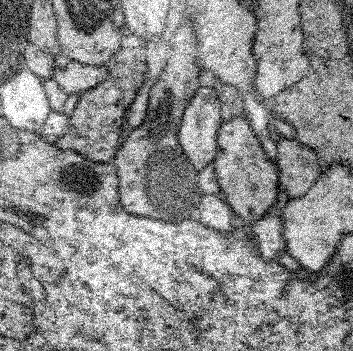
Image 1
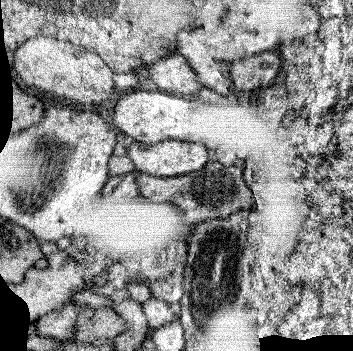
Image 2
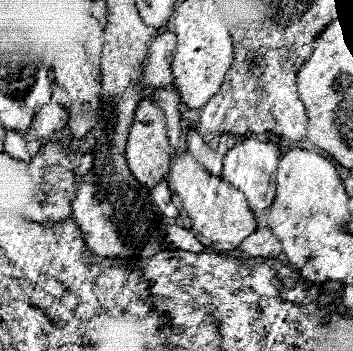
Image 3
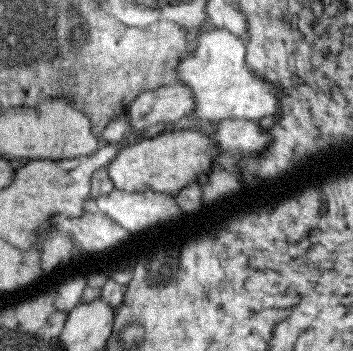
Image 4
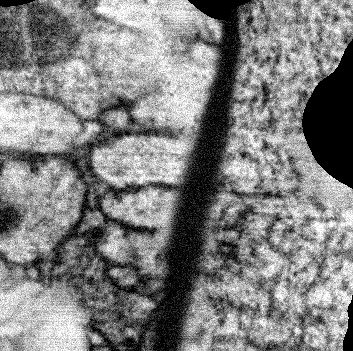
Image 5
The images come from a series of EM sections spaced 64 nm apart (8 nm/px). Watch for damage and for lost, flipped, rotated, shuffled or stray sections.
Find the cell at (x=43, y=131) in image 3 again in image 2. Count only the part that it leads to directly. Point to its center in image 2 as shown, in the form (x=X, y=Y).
(x=135, y=319)

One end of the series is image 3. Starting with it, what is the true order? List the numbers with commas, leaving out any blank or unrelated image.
3, 1, 4, 5, 2

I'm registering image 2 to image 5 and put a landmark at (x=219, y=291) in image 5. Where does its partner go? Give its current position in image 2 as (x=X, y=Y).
(x=317, y=237)

